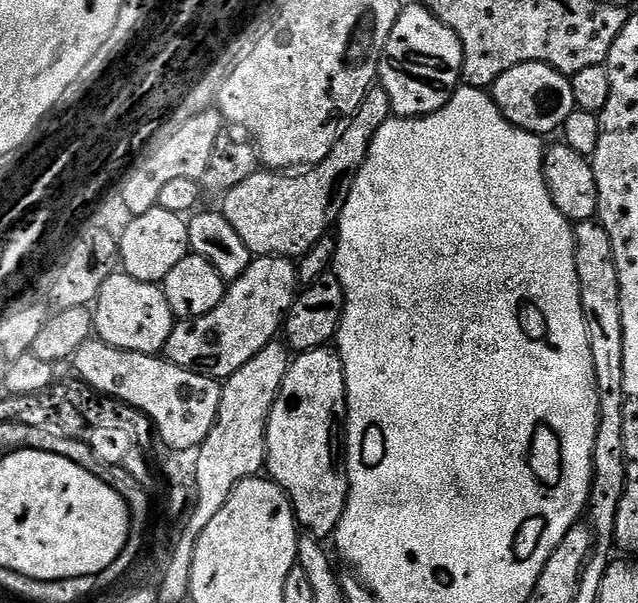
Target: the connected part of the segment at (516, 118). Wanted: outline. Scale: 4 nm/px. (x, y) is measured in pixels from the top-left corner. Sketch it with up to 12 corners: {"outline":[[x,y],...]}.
{"outline":[[543,63],[500,73],[488,94],[513,127],[549,137],[576,110]]}

